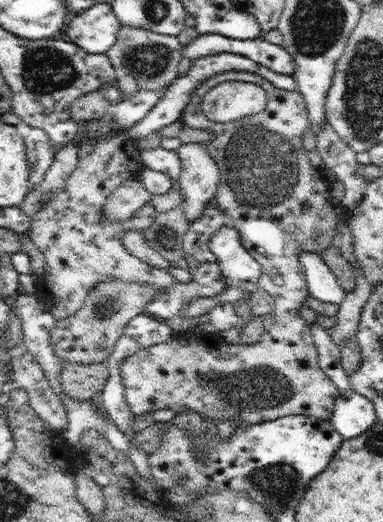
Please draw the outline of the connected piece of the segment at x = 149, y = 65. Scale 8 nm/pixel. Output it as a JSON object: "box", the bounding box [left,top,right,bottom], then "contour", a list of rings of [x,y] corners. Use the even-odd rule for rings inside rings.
{"box":[105,25,183,92],"contour":[[[121,25],[115,44],[105,54],[118,71],[132,75],[140,89],[157,92],[168,88],[177,79],[183,45],[177,36],[162,35],[143,27]]]}

